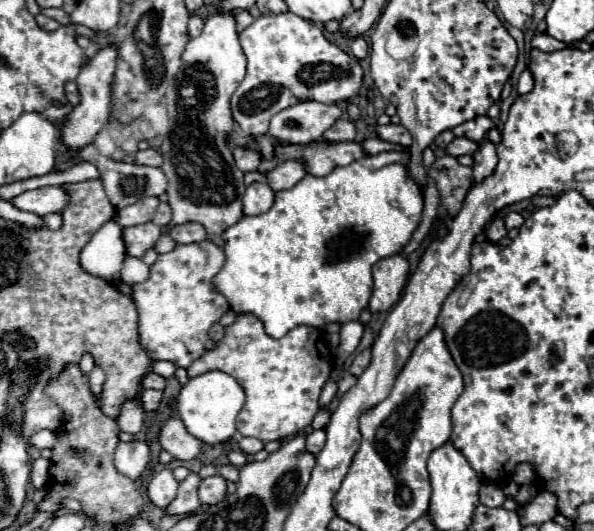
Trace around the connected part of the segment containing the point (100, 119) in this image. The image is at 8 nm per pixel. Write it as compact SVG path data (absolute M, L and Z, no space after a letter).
M107 45L95 53L83 67L77 81L79 93L81 93L81 103L69 113L65 125L61 127L61 143L69 149L79 149L95 139L95 135L109 123L109 113L111 113L111 91L109 85L113 83L113 71L115 71L115 57L117 57L117 47Z

